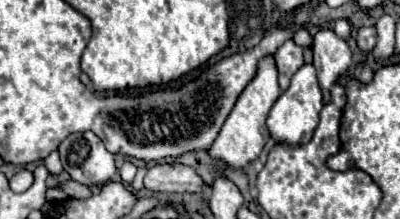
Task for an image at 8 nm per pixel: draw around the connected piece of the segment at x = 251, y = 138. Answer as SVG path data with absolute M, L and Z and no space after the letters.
M264 56L258 62L258 70L256 70L254 78L238 96L234 110L226 118L218 138L214 140L214 144L210 148L210 154L216 158L222 158L232 168L242 168L242 166L248 166L252 160L256 160L258 154L262 152L266 140L270 138L268 128L266 128L266 118L268 118L268 112L270 112L274 100L278 100L278 96L280 96L280 88L278 88L278 70L274 64L274 56Z

